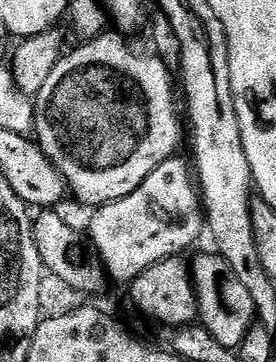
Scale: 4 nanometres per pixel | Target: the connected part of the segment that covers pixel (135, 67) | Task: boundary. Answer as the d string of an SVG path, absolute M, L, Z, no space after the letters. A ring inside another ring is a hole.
M106 32L97 38L91 39L90 42L81 42L78 50L71 49L60 59L54 71L51 72L50 79L47 84L35 97L35 141L41 150L51 160L51 164L61 173L61 177L65 179L66 187L81 202L86 202L89 208L103 206L107 202L114 202L120 198L126 198L131 192L135 192L135 188L139 188L139 184L143 184L143 180L147 180L147 176L151 176L151 172L155 172L155 168L162 166L168 158L174 157L178 153L177 150L181 146L181 122L183 126L183 118L177 115L177 102L173 99L173 78L169 75L171 70L170 63L166 62L164 57L156 49L150 48L148 45L141 46L138 50L132 50L129 46L124 46L118 35L113 32Z

